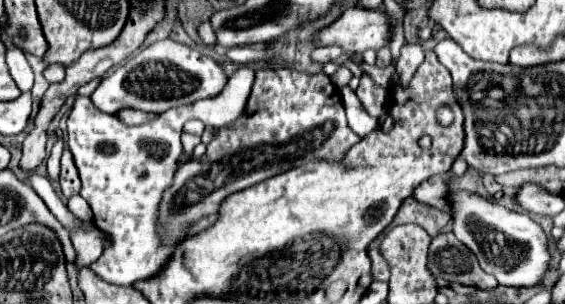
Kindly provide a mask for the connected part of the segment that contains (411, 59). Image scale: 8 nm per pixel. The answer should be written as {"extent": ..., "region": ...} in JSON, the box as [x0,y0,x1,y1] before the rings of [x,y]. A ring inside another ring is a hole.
{"extent":[396,39,424,85],"region":[[[420,39],[402,45],[398,65],[396,65],[396,71],[398,71],[399,81],[402,85],[408,85],[408,81],[414,77],[416,69],[422,65],[422,61],[424,61],[424,47],[422,47]]]}

